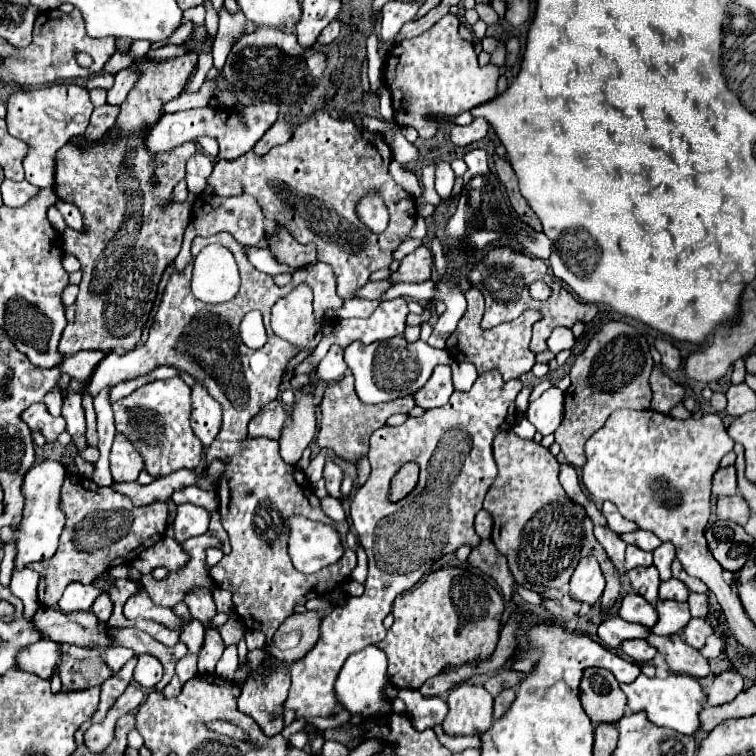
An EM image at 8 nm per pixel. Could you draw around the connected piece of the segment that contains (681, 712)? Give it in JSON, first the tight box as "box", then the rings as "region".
{"box":[620,673,704,735],"region":[[[670,673],[664,679],[638,675],[636,681],[632,681],[628,685],[622,683],[620,687],[628,697],[628,709],[632,713],[644,711],[648,715],[648,719],[652,723],[656,723],[658,727],[668,727],[668,729],[680,731],[684,735],[692,735],[694,731],[698,731],[698,725],[700,725],[698,713],[704,709],[700,703],[704,699],[704,693],[702,693],[702,687],[698,685],[698,681],[694,677],[676,675],[676,673]]]}

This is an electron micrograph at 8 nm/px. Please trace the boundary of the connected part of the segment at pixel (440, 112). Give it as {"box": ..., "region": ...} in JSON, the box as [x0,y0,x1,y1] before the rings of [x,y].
{"box":[384,13,500,139],"region":[[[452,13],[444,15],[434,27],[430,27],[422,35],[406,39],[400,45],[392,47],[390,57],[386,59],[386,65],[384,65],[386,67],[386,81],[390,83],[390,91],[392,91],[392,105],[394,105],[396,123],[400,127],[404,127],[404,125],[414,127],[422,139],[434,137],[434,133],[438,129],[437,123],[426,119],[428,113],[432,113],[433,116],[454,117],[462,111],[470,111],[472,107],[488,103],[496,97],[496,83],[500,77],[500,67],[494,67],[494,65],[478,67],[474,47],[472,47],[472,43],[468,43],[460,37],[458,27],[460,27],[460,23],[458,23],[456,15],[452,15]]]}

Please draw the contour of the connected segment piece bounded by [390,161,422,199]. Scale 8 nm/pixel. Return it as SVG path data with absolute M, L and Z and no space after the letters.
M392 161L392 163L390 163L390 175L392 175L394 181L396 181L402 189L406 189L414 199L420 197L422 189L420 189L418 179L416 179L416 175L414 175L412 171L406 171L398 161Z

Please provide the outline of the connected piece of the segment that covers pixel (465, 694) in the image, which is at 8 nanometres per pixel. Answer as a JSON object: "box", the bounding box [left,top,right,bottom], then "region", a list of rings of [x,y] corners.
{"box":[442,683,492,735],"region":[[[460,683],[450,689],[448,715],[442,723],[448,735],[476,735],[492,725],[492,695],[484,687]]]}

